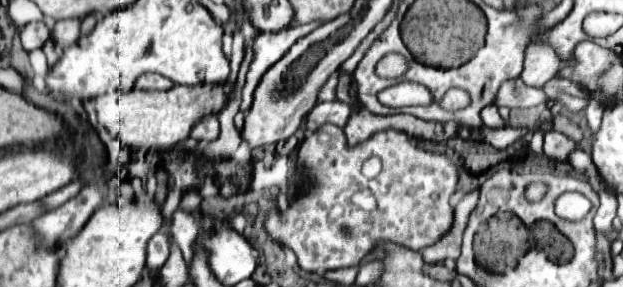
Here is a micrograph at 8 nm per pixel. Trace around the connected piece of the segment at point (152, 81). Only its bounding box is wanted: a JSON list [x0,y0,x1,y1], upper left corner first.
[133,73,173,91]

